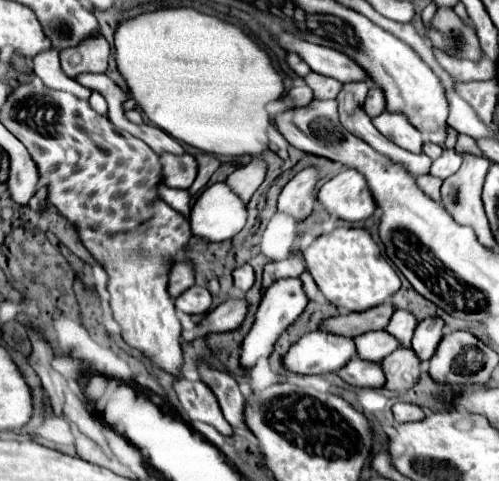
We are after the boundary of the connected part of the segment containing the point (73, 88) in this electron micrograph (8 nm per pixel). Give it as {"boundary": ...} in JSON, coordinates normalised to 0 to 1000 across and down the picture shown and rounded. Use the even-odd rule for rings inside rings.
{"boundary":[[[112,102],[104,106],[88,106],[76,110],[68,123],[68,152],[88,168],[92,181],[112,185],[112,189],[132,189],[144,198],[156,198],[160,206],[176,206],[180,185],[172,185],[168,177],[152,173],[148,164],[136,164],[120,139],[120,110]]]}

